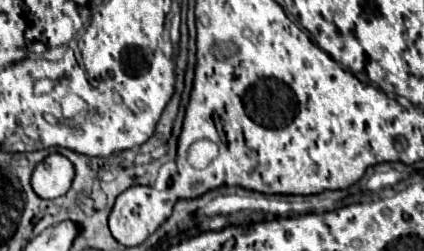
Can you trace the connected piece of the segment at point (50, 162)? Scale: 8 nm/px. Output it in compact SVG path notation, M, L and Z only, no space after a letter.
M60 153L40 161L32 175L32 187L42 199L56 199L68 193L74 179L74 165Z

